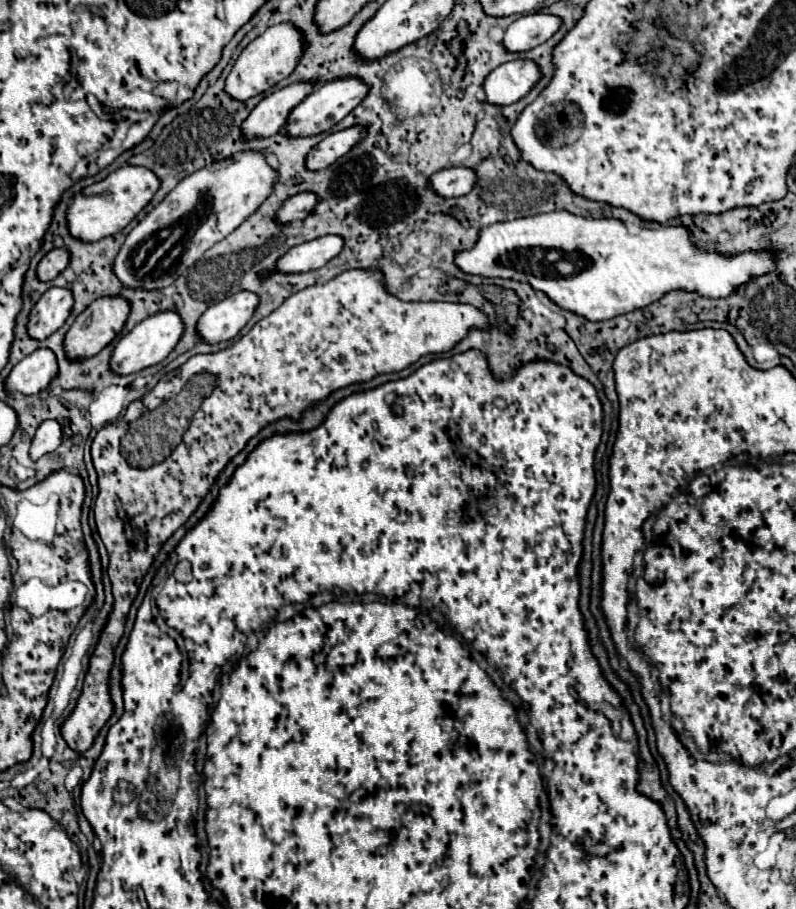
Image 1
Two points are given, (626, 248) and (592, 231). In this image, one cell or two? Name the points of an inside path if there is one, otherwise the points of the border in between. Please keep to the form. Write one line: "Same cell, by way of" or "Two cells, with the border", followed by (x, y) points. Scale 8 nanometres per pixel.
Same cell, by way of (609, 238)

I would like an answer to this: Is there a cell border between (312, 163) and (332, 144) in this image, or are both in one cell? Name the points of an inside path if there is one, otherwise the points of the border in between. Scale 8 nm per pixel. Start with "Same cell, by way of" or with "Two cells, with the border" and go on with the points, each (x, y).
Same cell, by way of (314, 162), (325, 148)

